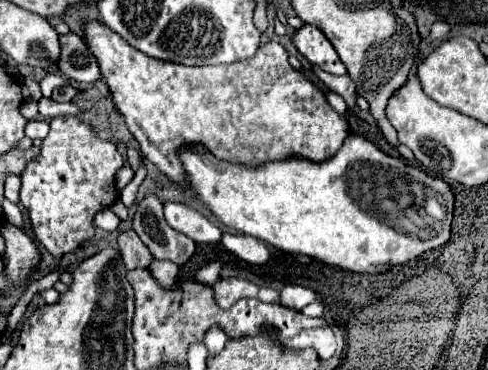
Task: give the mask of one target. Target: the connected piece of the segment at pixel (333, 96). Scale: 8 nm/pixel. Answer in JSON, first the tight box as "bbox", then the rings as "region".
{"bbox":[326,91,348,119],"region":[[[328,91],[328,93],[326,93],[326,99],[328,99],[328,103],[338,111],[338,115],[342,115],[342,117],[346,119],[348,105],[346,105],[346,101],[342,99],[342,95],[338,95],[338,93],[334,93],[334,91]]]}

